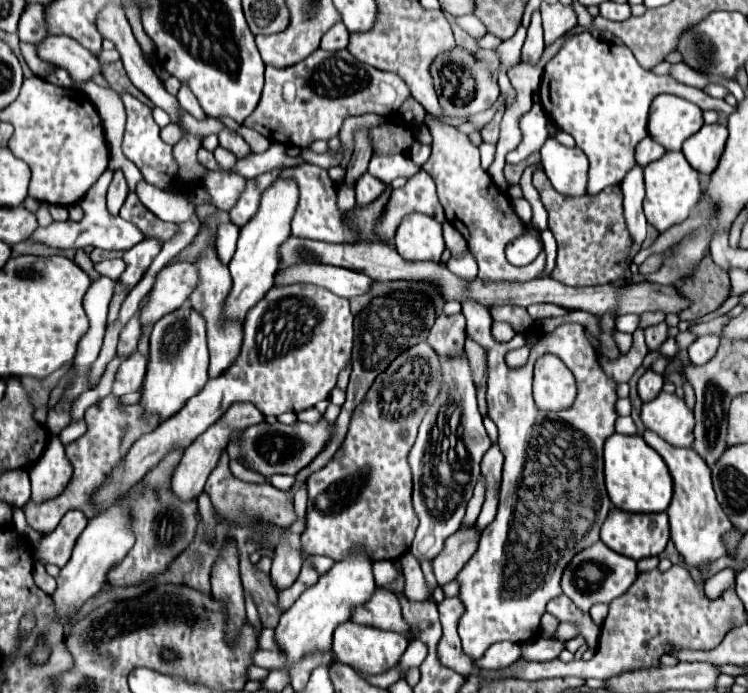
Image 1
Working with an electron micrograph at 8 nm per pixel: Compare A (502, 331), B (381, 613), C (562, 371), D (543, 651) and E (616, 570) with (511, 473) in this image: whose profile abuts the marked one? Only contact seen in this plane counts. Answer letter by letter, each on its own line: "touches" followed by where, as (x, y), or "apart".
A: touches (495, 339)
B: apart
C: touches (533, 377)
D: touches (529, 639)
E: touches (570, 560)

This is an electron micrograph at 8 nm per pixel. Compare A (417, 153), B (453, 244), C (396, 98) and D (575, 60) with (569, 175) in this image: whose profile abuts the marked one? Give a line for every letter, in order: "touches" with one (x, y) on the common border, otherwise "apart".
A: apart
B: apart
C: apart
D: touches (588, 166)

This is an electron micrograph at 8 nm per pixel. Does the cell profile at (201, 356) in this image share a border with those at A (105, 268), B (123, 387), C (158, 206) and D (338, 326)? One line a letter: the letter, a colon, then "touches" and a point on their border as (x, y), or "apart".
A: apart
B: touches (145, 373)
C: apart
D: touches (185, 403)

